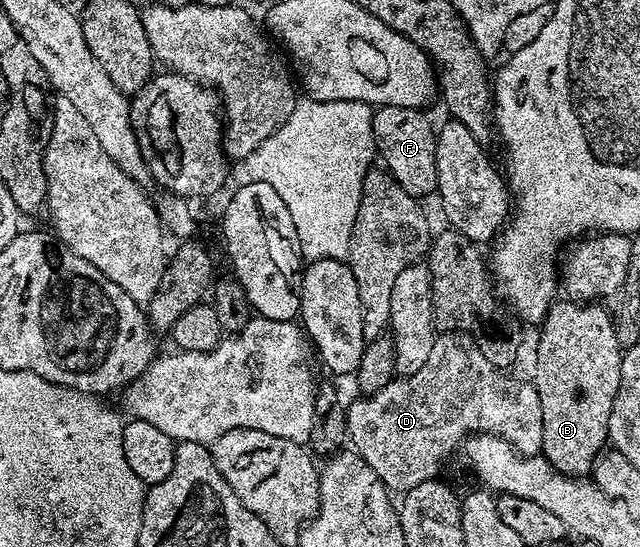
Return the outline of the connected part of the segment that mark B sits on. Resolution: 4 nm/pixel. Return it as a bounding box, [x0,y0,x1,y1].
[531,300,623,476]

